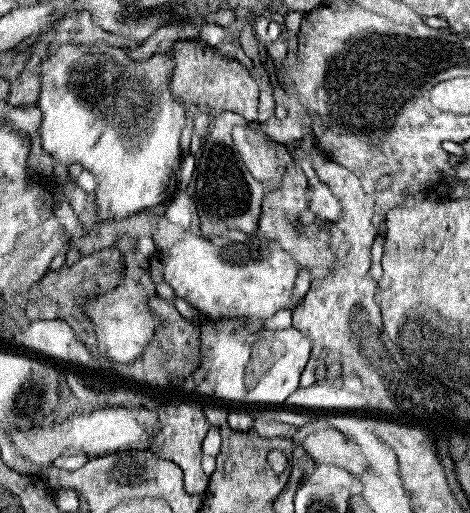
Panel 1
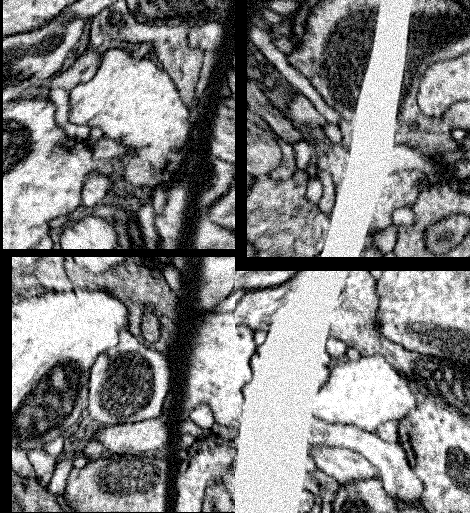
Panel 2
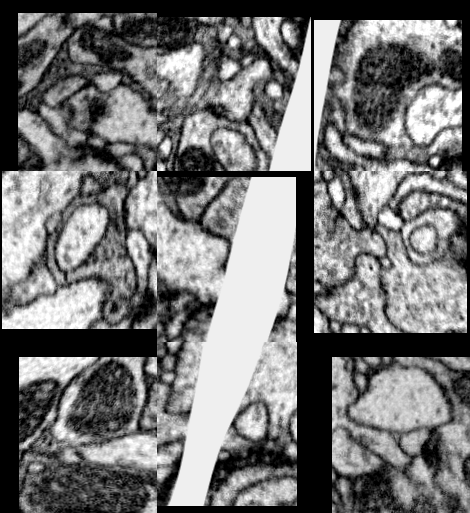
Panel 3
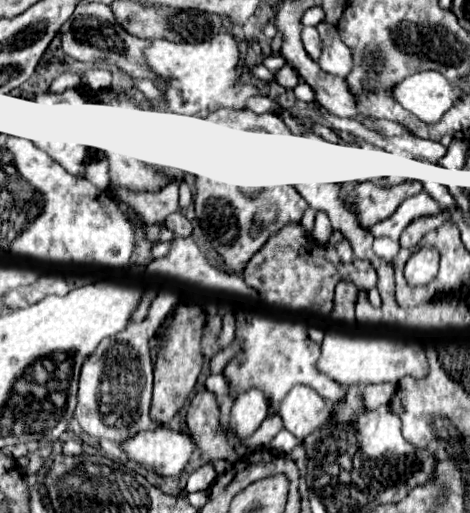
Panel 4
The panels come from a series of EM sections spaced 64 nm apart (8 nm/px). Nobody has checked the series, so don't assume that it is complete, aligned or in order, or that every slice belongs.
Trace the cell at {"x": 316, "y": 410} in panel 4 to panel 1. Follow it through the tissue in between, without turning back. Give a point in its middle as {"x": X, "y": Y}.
{"x": 329, "y": 447}

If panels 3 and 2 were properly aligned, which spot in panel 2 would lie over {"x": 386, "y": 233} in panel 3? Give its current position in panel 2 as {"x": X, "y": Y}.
{"x": 401, "y": 231}

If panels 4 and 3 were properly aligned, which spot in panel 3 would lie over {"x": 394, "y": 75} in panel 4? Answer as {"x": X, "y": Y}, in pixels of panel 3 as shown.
{"x": 398, "y": 89}

